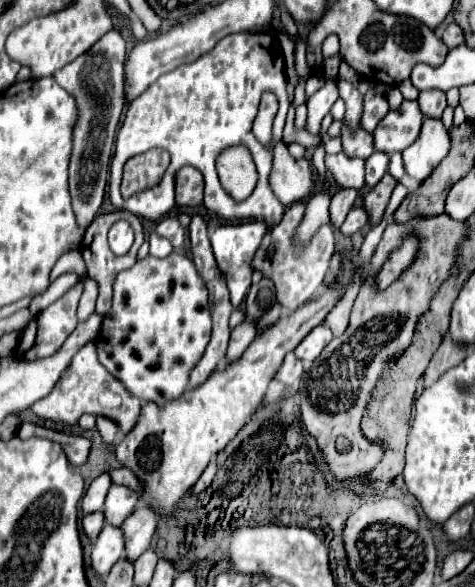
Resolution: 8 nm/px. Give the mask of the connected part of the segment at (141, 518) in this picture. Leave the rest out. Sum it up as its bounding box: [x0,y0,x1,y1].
[121,506,157,562]

